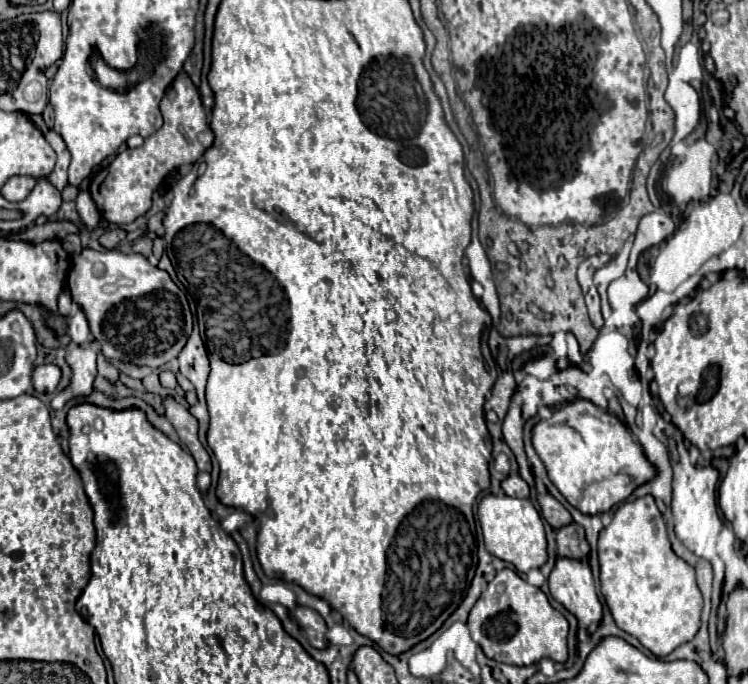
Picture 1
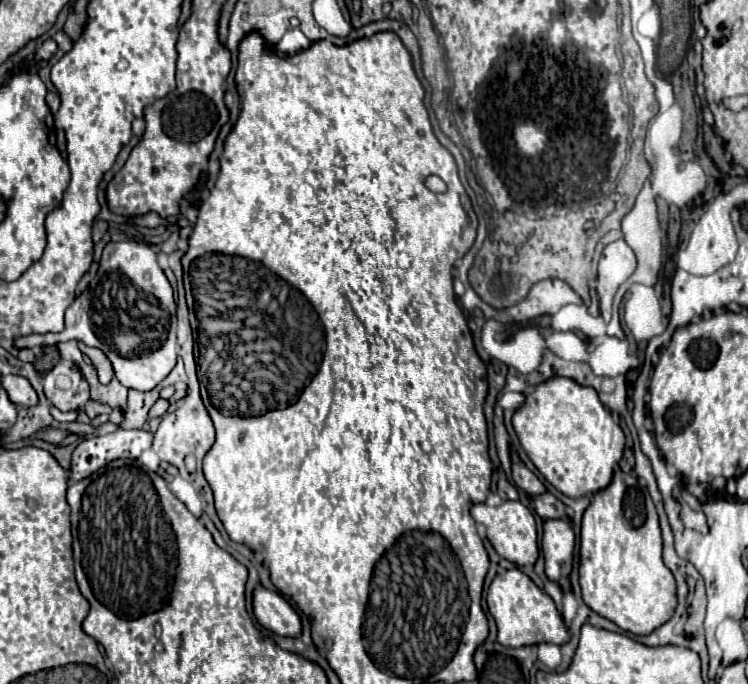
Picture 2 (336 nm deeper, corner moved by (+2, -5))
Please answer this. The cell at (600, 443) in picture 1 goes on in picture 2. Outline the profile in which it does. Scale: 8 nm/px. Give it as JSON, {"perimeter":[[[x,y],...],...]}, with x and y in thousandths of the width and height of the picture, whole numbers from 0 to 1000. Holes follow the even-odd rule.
{"perimeter":[[[739,550],[731,558],[721,561],[715,573],[702,582],[702,591],[686,605],[686,626],[699,658],[726,693],[726,699],[761,728],[779,728],[811,713],[820,702],[820,687],[830,675],[836,658],[836,635],[830,623],[820,617],[817,605],[806,596],[798,573],[793,567],[774,564],[763,553],[750,550]]]}

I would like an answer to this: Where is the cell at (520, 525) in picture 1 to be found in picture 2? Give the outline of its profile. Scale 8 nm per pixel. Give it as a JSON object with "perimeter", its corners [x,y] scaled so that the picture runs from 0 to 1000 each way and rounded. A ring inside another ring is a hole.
{"perimeter":[[[672,734],[664,743],[656,743],[651,737],[632,737],[630,743],[630,754],[635,763],[646,766],[651,775],[651,789],[656,792],[656,798],[662,801],[662,807],[691,825],[691,827],[707,827],[715,825],[721,816],[721,801],[718,801],[718,772],[715,772],[715,757],[713,751],[697,737],[697,734]]]}

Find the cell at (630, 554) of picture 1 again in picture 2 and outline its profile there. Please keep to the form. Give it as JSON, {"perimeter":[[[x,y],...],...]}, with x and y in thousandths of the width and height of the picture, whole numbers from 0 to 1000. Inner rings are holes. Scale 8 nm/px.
{"perimeter":[[[830,684],[822,687],[817,708],[795,722],[795,731],[779,751],[777,798],[774,798],[774,851],[782,883],[801,901],[822,909],[830,921],[849,930],[865,930],[902,898],[905,860],[897,833],[884,816],[886,787],[881,772],[881,754],[865,716],[860,716],[846,693],[836,693]]]}

